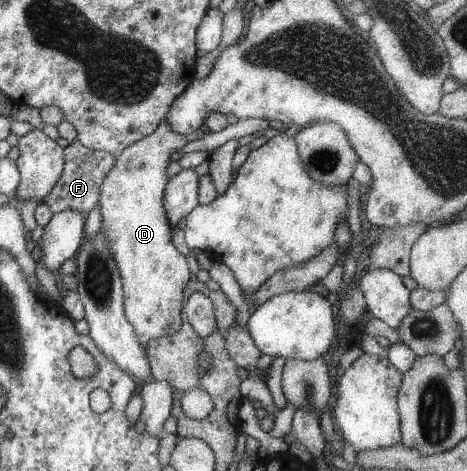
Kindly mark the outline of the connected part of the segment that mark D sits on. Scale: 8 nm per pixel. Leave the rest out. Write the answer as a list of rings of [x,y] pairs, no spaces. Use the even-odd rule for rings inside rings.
[[[162,119],[152,133],[136,140],[115,156],[112,167],[106,172],[99,185],[98,207],[102,216],[101,233],[107,240],[108,250],[116,263],[123,290],[123,313],[126,322],[133,328],[137,342],[144,350],[150,339],[166,335],[167,332],[179,332],[183,329],[180,310],[183,306],[183,290],[192,278],[182,256],[171,241],[171,226],[165,215],[163,191],[168,183],[166,167],[173,151],[180,149],[188,139],[184,134],[174,133]]]

